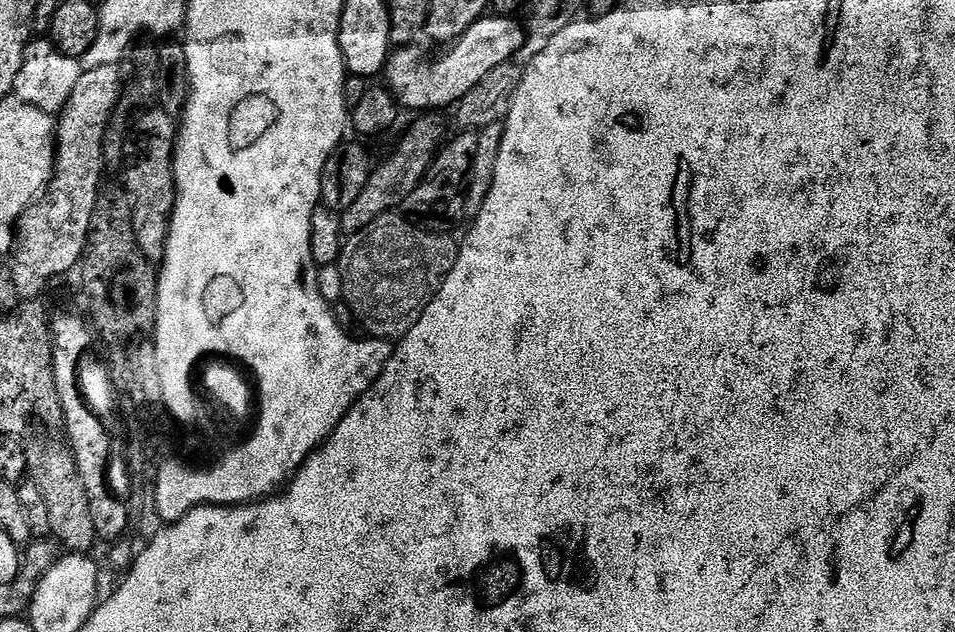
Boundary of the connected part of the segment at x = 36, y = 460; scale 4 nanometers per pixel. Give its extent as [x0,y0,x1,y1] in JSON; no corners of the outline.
[25,442,97,553]

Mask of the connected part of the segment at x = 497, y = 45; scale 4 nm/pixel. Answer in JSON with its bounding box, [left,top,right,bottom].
[386,14,526,114]

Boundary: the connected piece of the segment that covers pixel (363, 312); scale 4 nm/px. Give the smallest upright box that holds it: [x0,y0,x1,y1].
[338,214,458,342]

